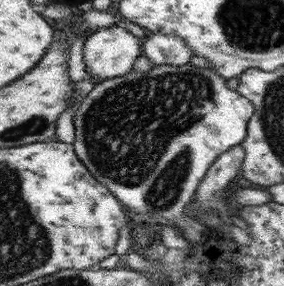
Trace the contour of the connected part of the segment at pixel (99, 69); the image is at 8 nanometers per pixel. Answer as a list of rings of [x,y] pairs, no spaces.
[[[118,24],[90,36],[83,53],[91,79],[99,82],[133,72],[144,52],[144,42]]]

